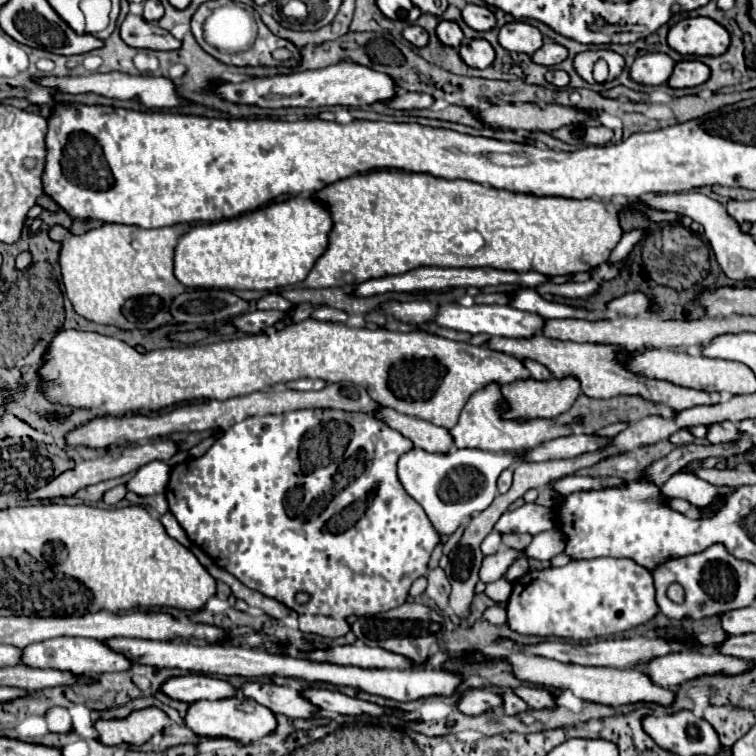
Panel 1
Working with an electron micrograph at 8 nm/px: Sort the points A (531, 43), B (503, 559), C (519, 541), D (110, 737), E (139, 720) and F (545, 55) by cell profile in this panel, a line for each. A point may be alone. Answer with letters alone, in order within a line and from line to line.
A
B
C
D E
F

